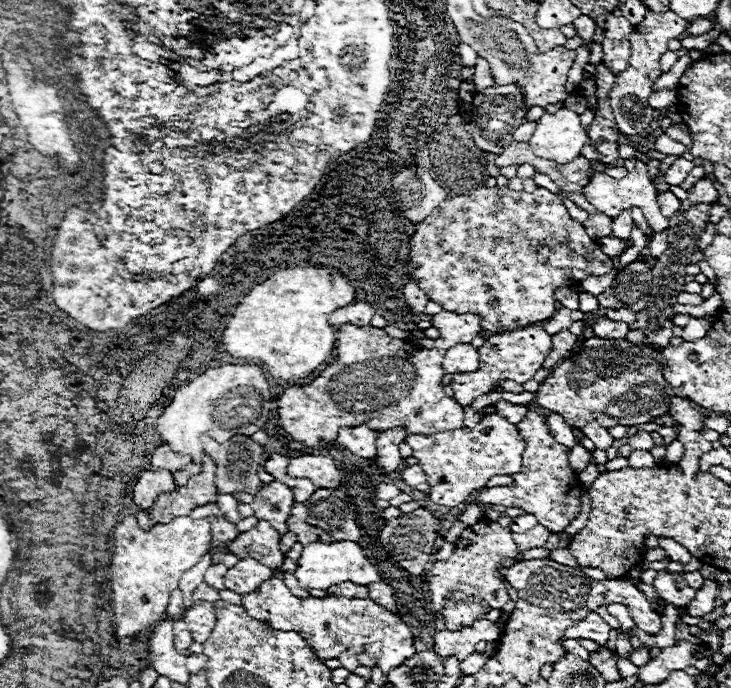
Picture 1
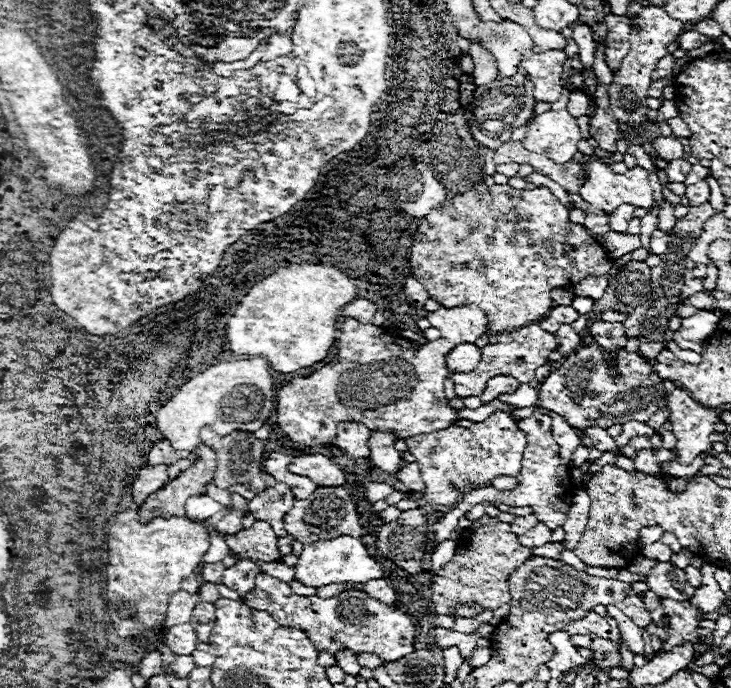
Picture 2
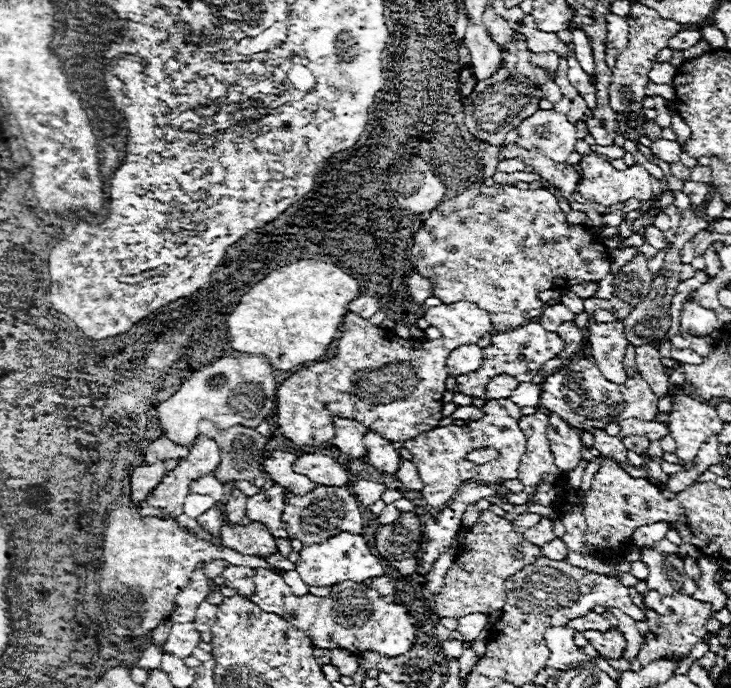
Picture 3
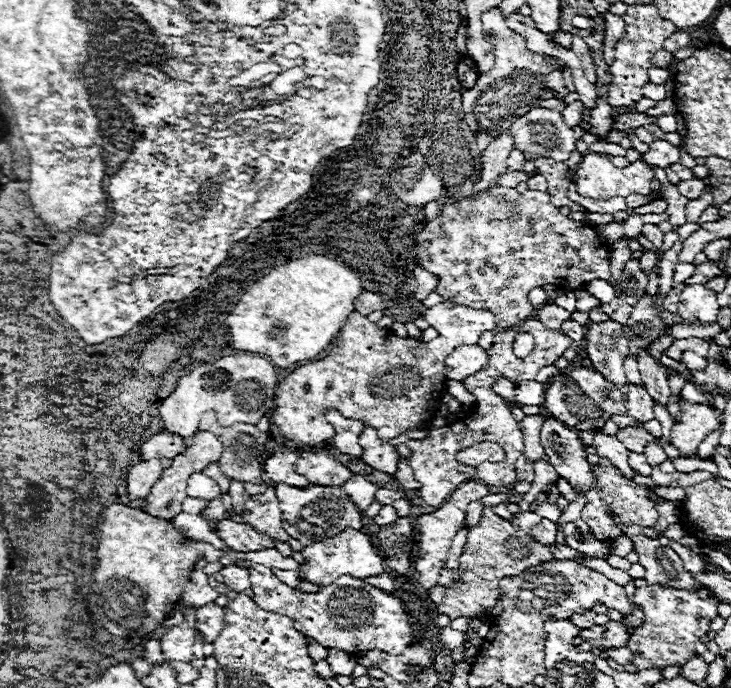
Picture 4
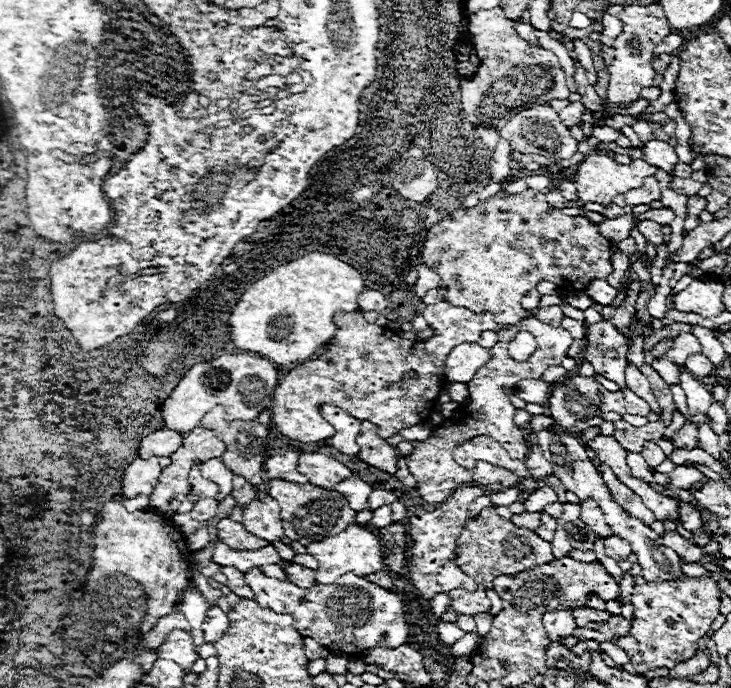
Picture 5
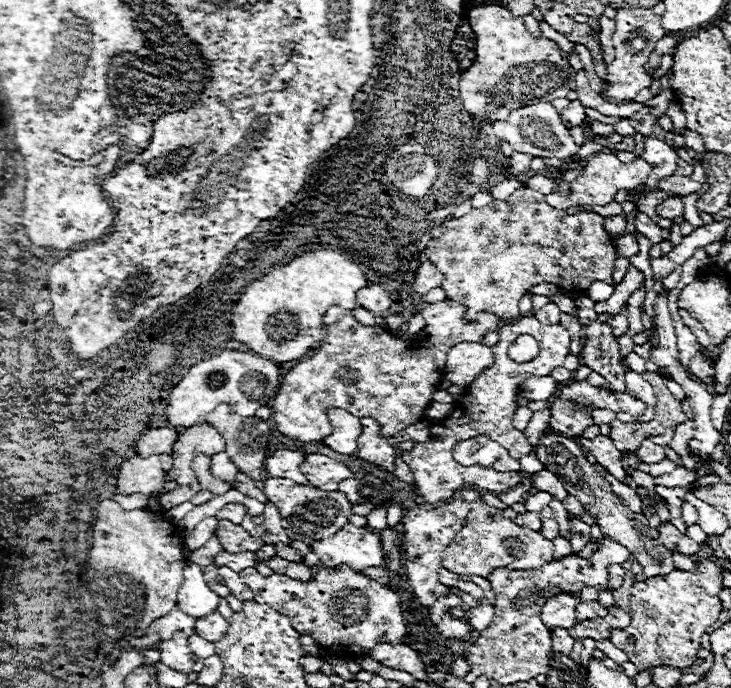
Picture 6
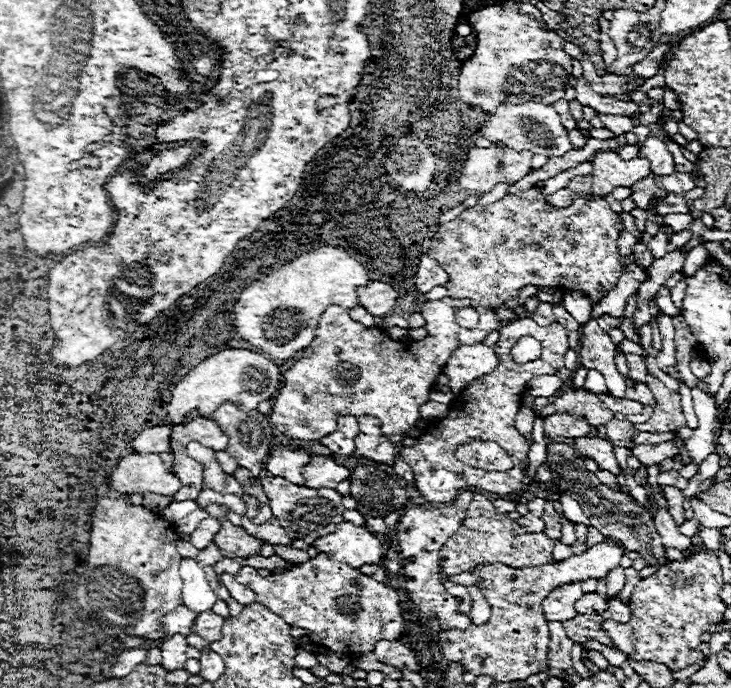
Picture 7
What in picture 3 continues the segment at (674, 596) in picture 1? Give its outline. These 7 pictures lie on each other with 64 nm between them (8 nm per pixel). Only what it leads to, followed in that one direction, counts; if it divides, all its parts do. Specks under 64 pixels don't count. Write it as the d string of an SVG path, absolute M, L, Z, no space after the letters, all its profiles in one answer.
M650 546L642 548L640 560L648 566L648 578L646 584L650 590L656 590L660 594L688 594L692 596L696 592L696 584L686 576L684 562L676 558L676 554L662 556L654 552Z

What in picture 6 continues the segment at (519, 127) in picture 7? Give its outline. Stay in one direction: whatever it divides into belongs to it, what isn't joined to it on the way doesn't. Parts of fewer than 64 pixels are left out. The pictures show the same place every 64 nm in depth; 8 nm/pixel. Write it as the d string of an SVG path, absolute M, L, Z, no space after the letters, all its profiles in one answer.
M538 102L532 106L512 110L508 120L494 122L490 126L492 126L494 134L500 140L508 142L512 146L512 150L516 150L516 152L526 152L526 154L542 156L542 158L568 158L578 152L578 144L572 140L570 130L560 122L560 116L550 102Z

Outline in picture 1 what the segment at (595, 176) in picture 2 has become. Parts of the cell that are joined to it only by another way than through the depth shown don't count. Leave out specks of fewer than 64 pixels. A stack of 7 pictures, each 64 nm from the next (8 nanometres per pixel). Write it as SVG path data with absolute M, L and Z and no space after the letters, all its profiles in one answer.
M636 160L635 169L626 178L622 178L622 180L610 180L610 177L606 176L604 172L594 172L592 182L582 190L582 194L586 196L586 200L598 212L602 212L602 214L606 214L610 218L620 216L624 210L640 208L640 210L644 210L644 214L648 218L648 224L650 224L650 228L654 232L664 232L668 228L668 218L660 212L660 206L656 202L656 188L650 182L647 165L640 160Z

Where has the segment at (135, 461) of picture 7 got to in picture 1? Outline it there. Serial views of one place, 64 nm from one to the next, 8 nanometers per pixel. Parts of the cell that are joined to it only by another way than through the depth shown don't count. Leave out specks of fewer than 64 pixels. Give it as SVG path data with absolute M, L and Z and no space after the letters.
M144 470L134 486L134 502L140 506L140 508L150 508L156 498L160 494L166 494L166 492L172 492L176 490L178 484L174 482L172 474L166 472L166 470Z

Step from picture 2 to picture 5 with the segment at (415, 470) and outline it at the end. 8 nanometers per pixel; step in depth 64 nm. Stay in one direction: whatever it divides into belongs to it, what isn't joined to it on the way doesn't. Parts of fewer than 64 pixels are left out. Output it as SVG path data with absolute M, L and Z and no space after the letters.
M400 458L398 460L398 470L396 470L396 474L394 474L404 486L416 486L416 480L414 480L414 476L410 474L410 470L408 470L408 466L406 466L406 462Z

